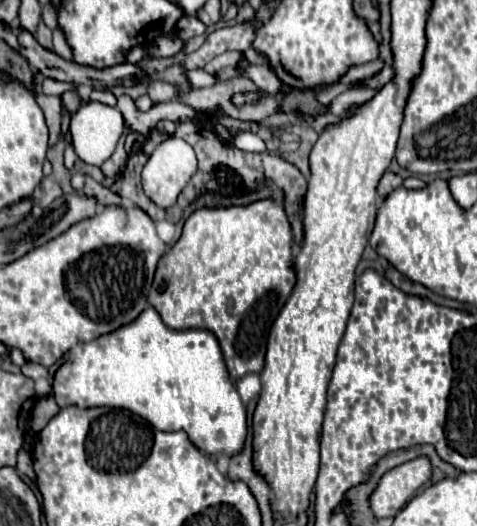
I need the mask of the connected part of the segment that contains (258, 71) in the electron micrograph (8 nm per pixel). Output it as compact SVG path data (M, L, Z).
M252 47L242 55L240 63L238 63L238 71L242 77L250 79L258 89L274 95L280 99L280 79L276 77L276 73L270 69L268 61L264 59L264 55L256 53Z

